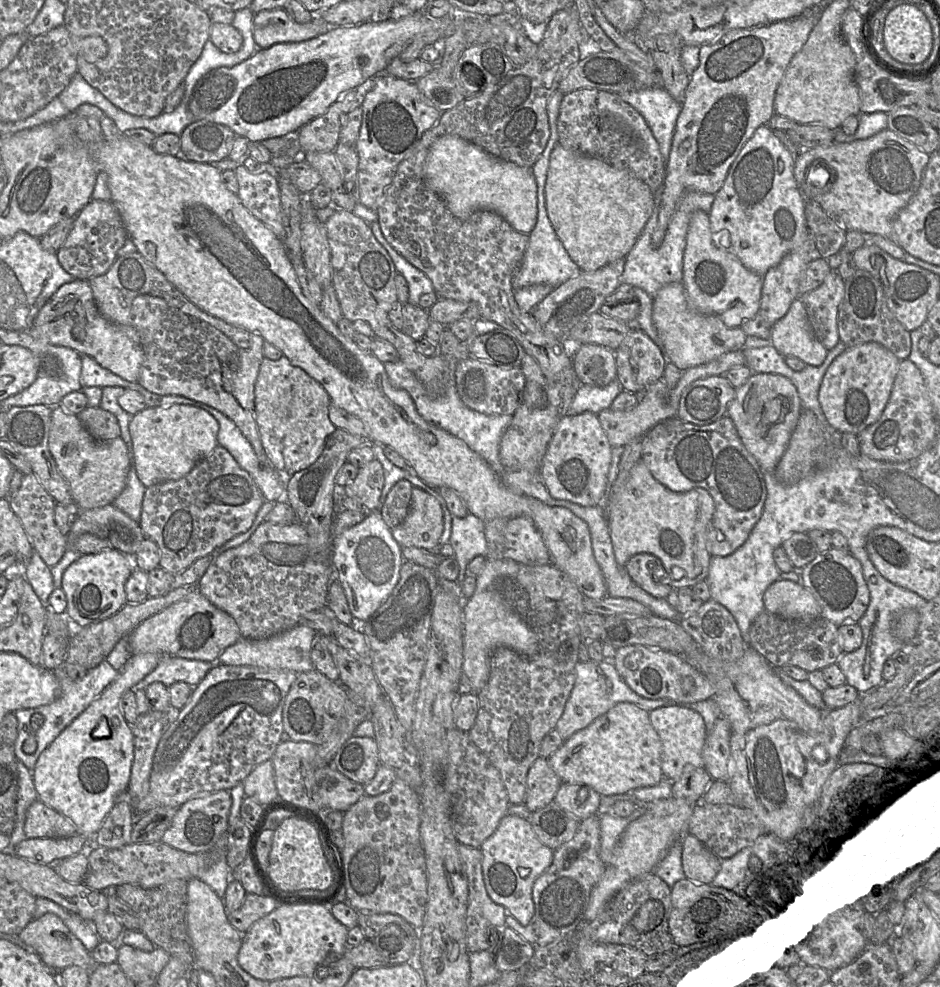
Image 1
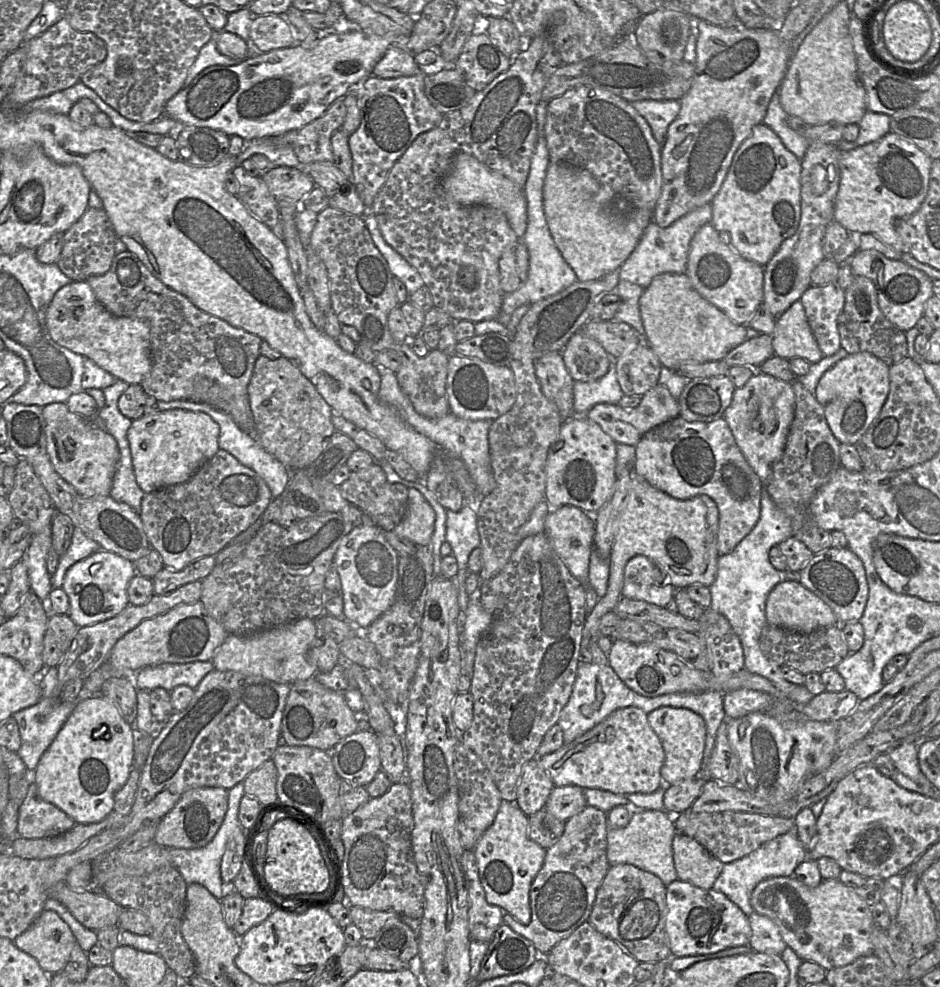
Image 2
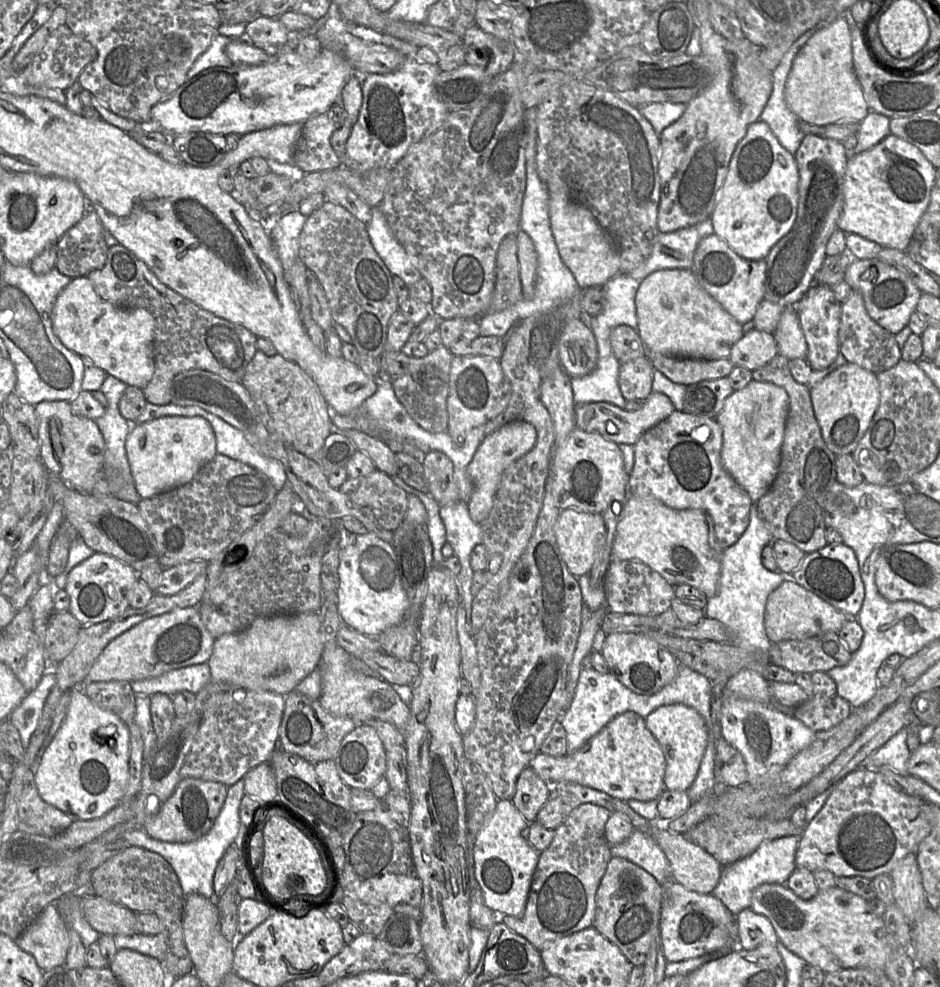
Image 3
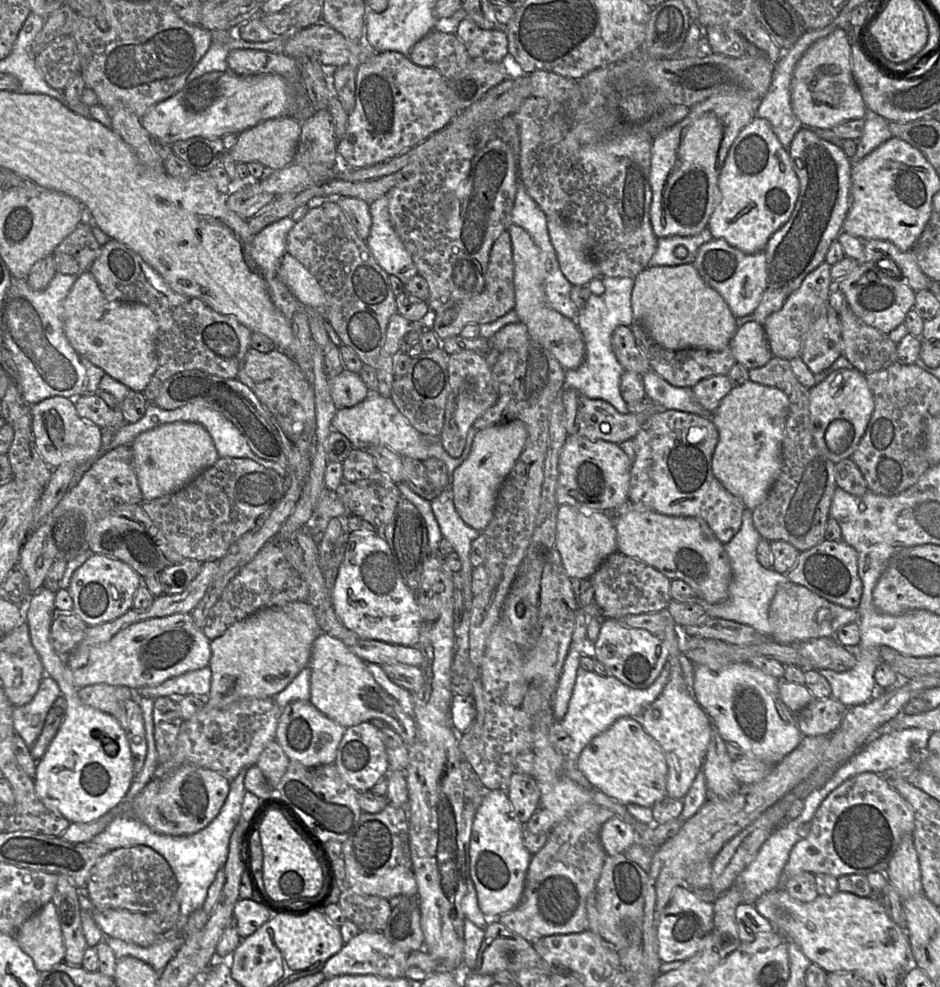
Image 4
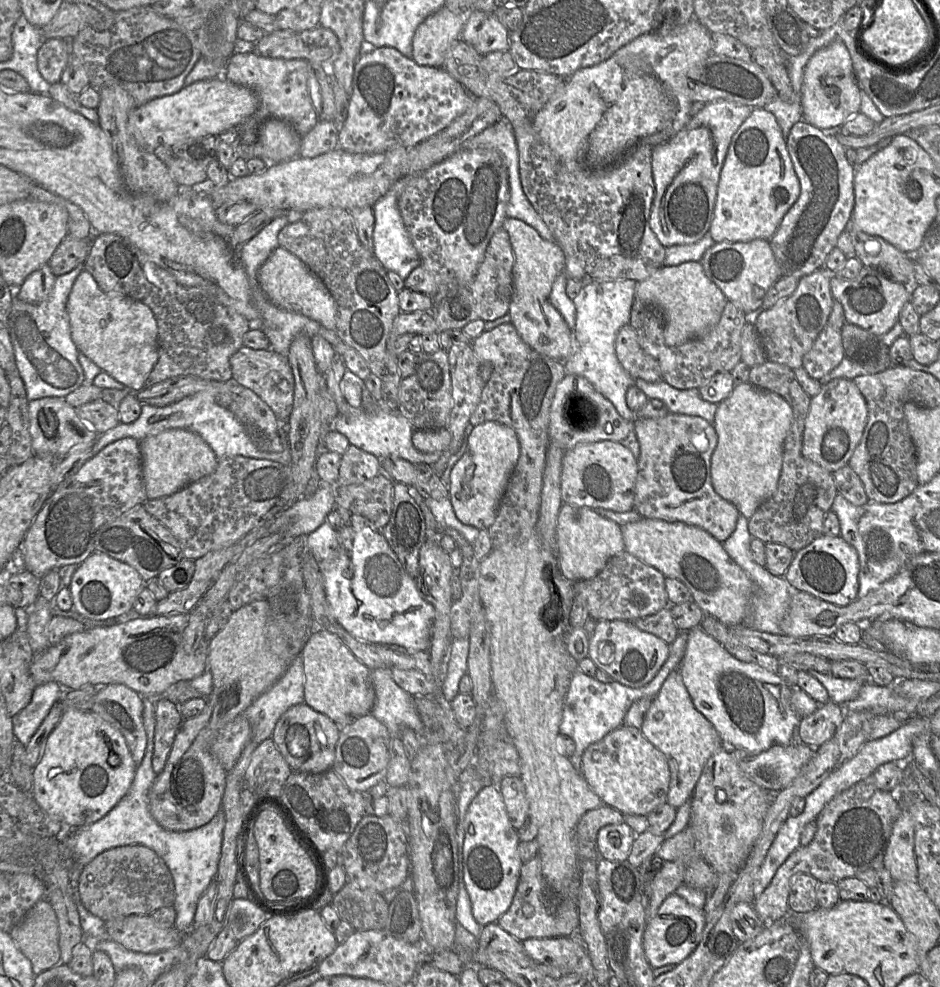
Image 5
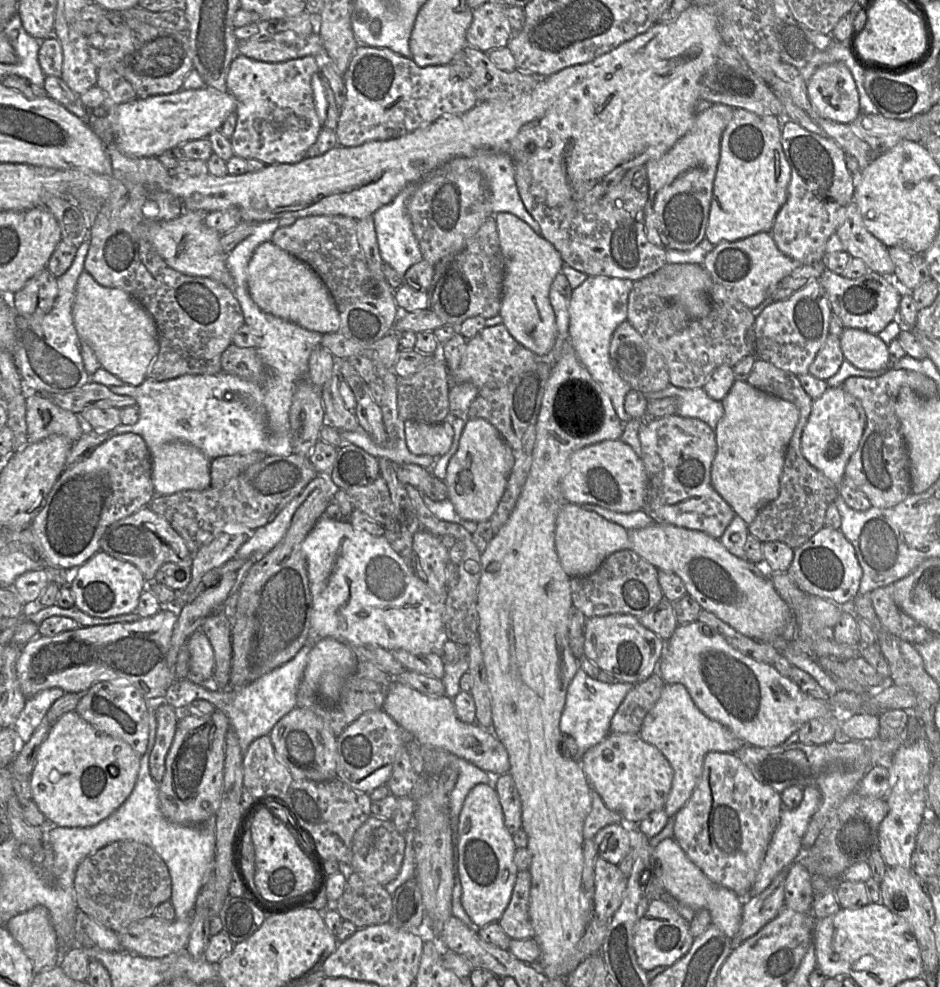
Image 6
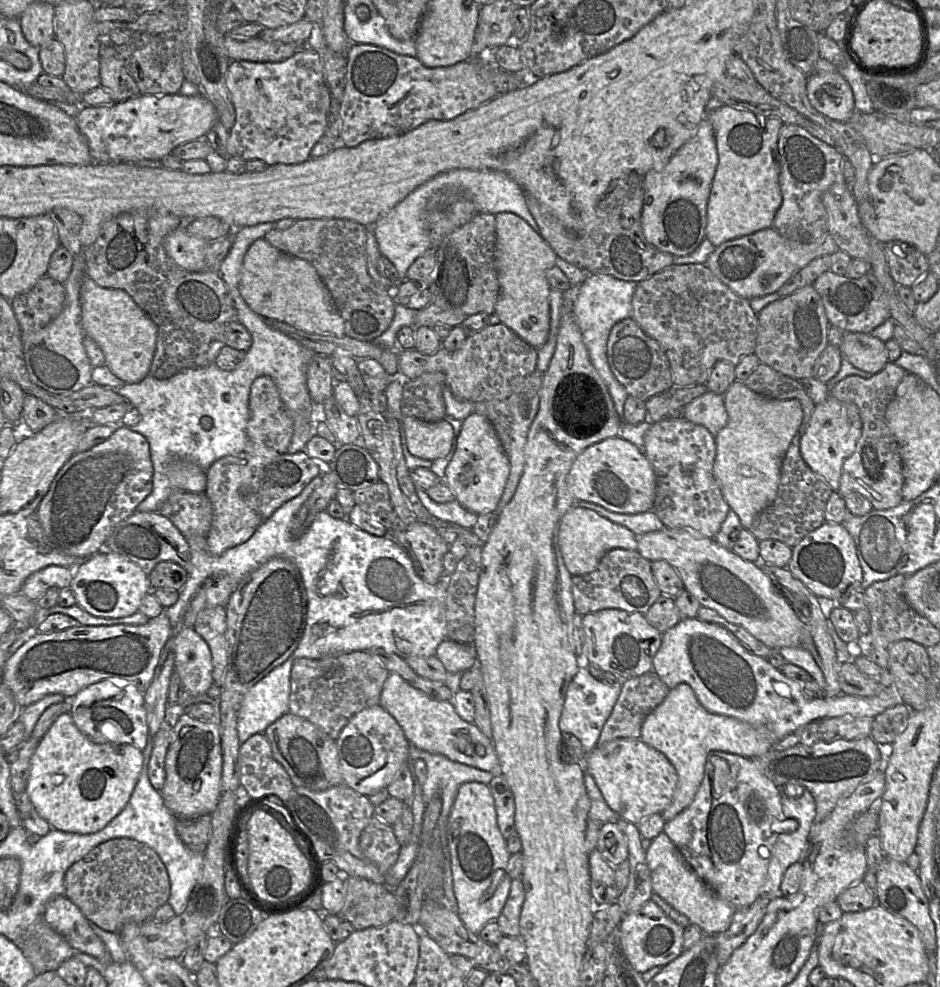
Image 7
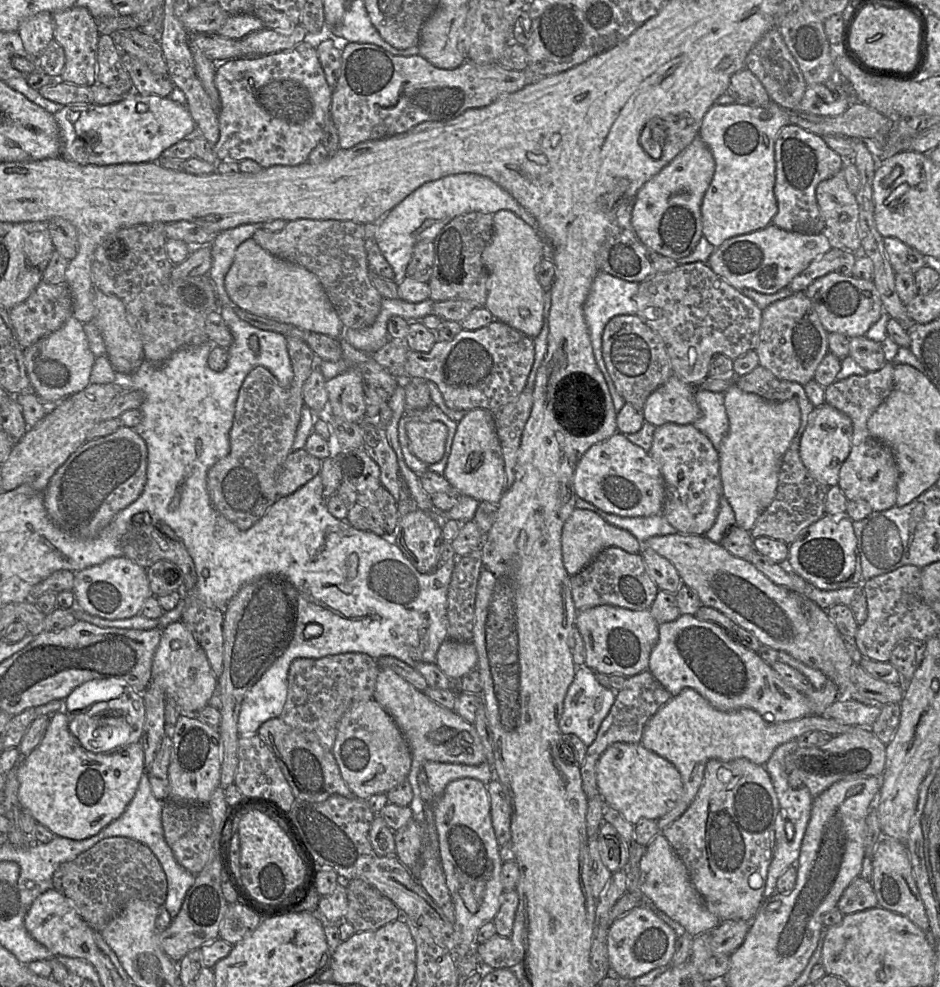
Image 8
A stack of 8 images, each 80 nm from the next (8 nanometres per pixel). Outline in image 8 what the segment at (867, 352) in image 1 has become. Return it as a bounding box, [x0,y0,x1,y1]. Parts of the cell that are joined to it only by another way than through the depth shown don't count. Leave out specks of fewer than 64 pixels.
[799,403,853,487]

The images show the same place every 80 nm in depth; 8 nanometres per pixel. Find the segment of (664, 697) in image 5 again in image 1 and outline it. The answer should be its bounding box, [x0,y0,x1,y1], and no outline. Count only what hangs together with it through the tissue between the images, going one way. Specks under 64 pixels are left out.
[649,706,707,781]

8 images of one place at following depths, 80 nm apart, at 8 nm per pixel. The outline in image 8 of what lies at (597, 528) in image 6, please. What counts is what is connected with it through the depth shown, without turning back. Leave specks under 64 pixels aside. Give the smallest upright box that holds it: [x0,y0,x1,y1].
[562,508,642,576]

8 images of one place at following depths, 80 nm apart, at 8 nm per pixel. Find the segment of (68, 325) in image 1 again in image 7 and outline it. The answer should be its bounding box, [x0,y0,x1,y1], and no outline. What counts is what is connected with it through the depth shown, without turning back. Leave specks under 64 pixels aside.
[80,275,157,384]

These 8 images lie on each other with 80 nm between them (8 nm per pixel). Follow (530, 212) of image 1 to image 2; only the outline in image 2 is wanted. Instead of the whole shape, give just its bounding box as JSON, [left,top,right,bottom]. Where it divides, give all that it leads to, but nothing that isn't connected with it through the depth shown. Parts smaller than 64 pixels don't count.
[443,153,527,238]

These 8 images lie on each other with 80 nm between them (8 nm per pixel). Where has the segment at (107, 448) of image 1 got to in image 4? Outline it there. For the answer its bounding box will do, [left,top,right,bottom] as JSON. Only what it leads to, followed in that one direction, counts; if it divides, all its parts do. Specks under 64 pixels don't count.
[31,398,101,469]

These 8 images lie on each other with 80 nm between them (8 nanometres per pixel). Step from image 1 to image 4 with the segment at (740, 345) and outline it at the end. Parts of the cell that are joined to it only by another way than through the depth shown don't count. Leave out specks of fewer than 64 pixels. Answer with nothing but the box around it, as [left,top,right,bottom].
[631,264,738,351]

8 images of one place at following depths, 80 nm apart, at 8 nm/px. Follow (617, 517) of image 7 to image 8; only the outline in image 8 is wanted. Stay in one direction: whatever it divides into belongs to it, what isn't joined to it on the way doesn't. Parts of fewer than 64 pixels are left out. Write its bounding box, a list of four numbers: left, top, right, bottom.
[575,497,677,543]

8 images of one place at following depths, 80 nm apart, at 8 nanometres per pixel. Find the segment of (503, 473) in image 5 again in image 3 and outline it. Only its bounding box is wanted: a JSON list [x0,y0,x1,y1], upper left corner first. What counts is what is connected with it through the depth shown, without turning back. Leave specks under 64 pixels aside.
[467,421,537,524]

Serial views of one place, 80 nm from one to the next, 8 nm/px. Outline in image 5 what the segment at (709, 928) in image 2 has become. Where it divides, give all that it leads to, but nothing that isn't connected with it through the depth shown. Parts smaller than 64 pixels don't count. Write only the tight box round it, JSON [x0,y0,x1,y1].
[643,892,706,969]

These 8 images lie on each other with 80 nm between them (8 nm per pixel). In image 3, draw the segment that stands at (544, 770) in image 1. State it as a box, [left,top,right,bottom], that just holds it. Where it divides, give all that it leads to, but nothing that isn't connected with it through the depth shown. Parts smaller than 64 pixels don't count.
[512,766,551,823]

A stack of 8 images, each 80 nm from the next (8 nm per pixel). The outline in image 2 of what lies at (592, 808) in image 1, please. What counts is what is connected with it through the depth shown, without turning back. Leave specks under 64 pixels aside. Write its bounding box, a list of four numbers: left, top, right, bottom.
[543,785,587,822]

